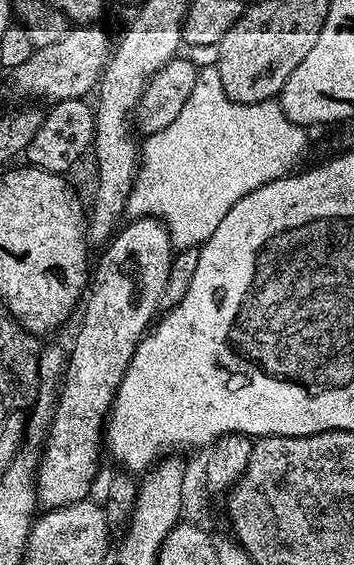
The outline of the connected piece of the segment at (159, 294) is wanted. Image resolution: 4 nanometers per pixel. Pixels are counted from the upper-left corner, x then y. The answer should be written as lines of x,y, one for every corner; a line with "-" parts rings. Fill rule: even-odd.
135,218
127,223
111,237
102,249
99,265
94,265
93,279
82,305
83,321
75,345
69,348
67,370
57,392
55,417
39,457
37,500
47,510
88,499
87,491
99,472
99,448
101,452
105,444
105,425
115,392
121,378
125,378
125,370
129,370
137,346
152,327
159,304
164,303
173,255
171,235
154,218

